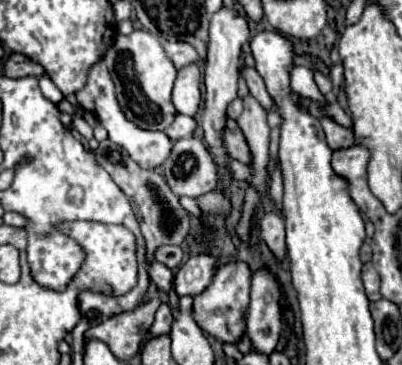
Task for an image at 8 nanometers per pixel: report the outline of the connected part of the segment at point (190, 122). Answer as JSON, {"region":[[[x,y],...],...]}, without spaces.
{"region":[[[179,113],[179,115],[175,117],[175,121],[165,129],[165,133],[167,133],[173,141],[183,139],[183,137],[191,137],[193,131],[195,131],[195,119],[189,117],[189,115],[181,115],[181,113]]]}

